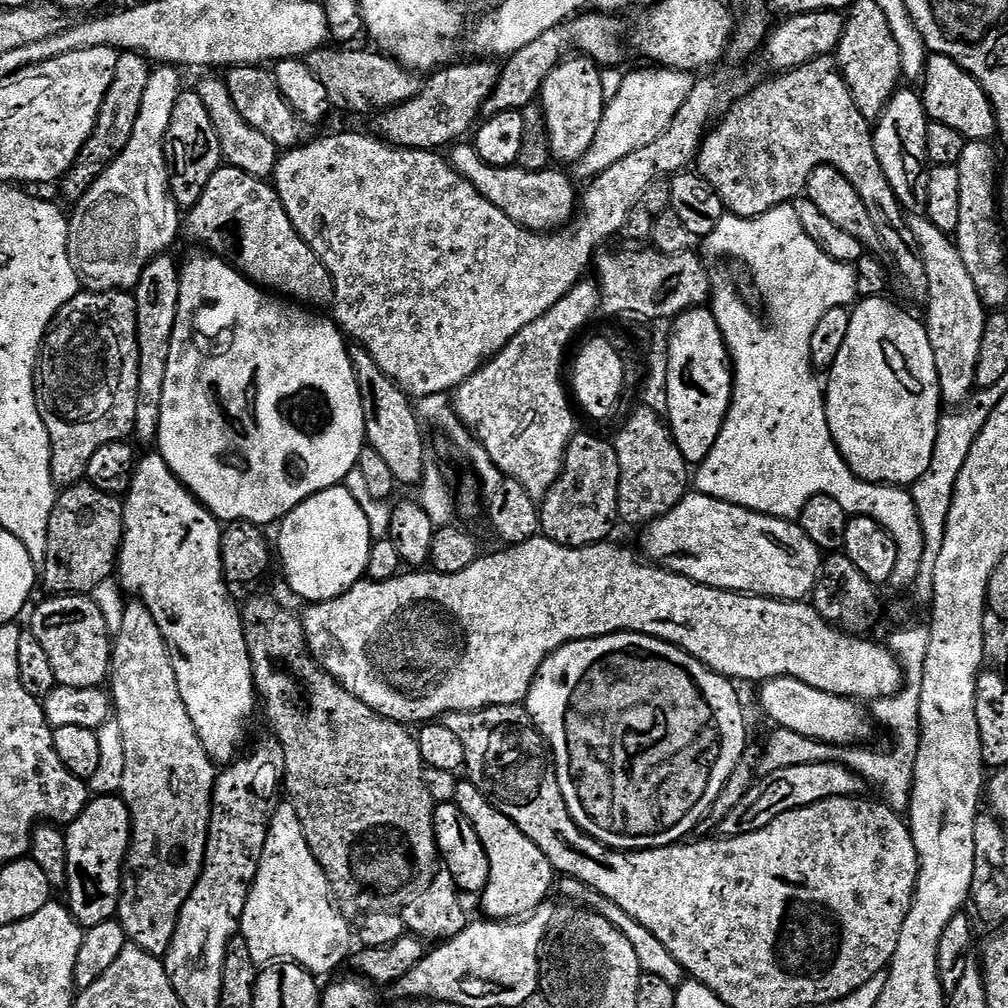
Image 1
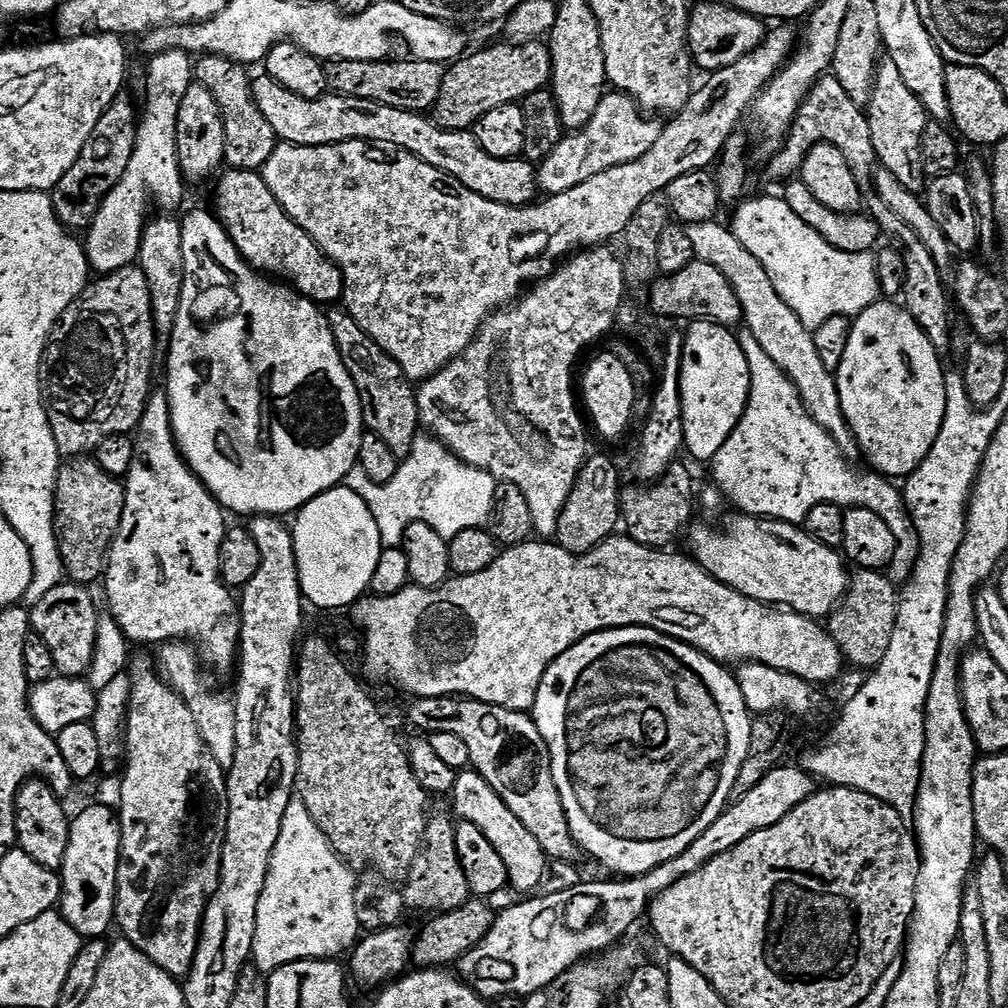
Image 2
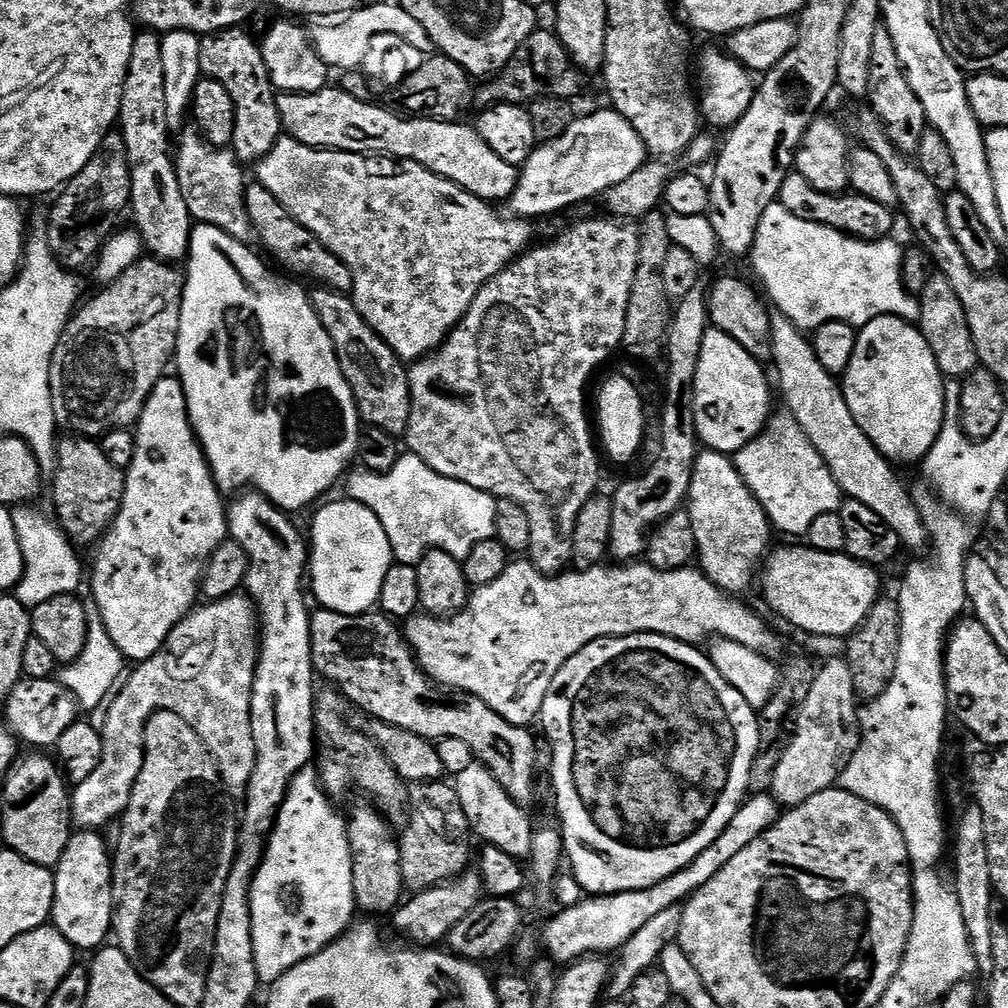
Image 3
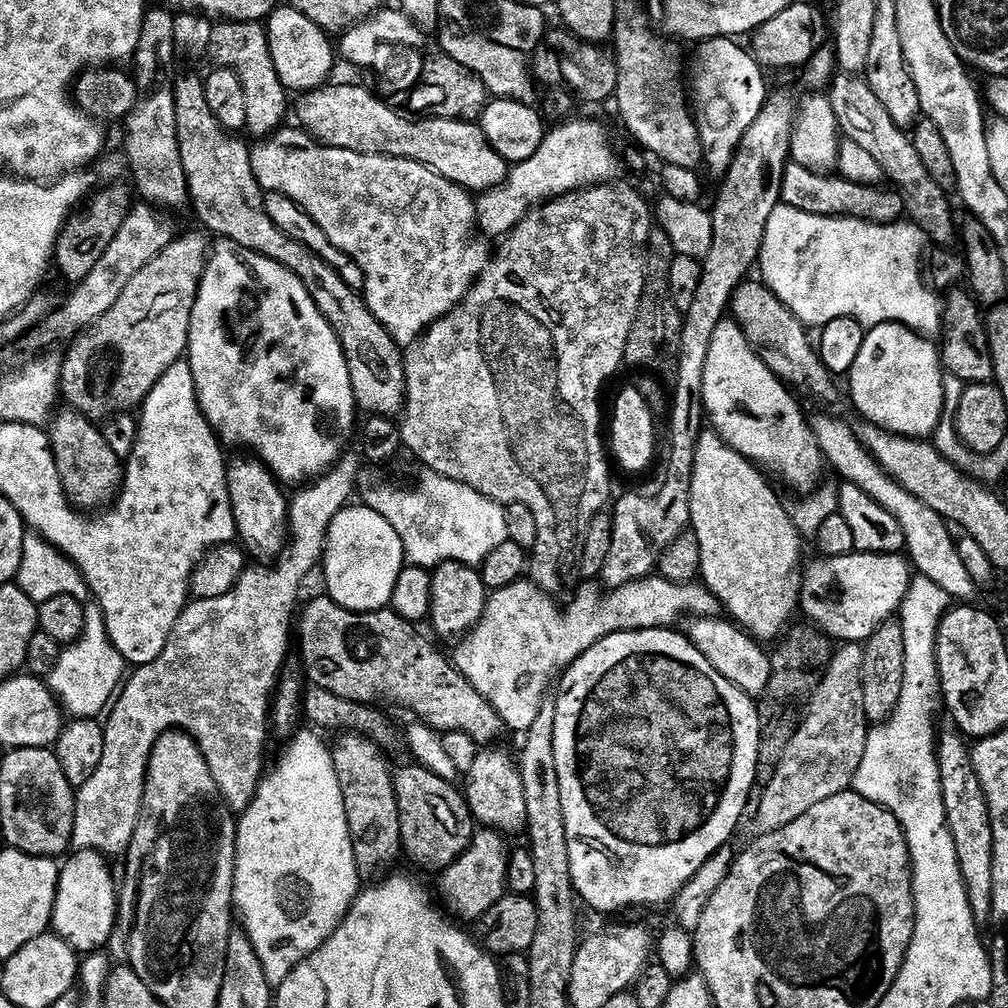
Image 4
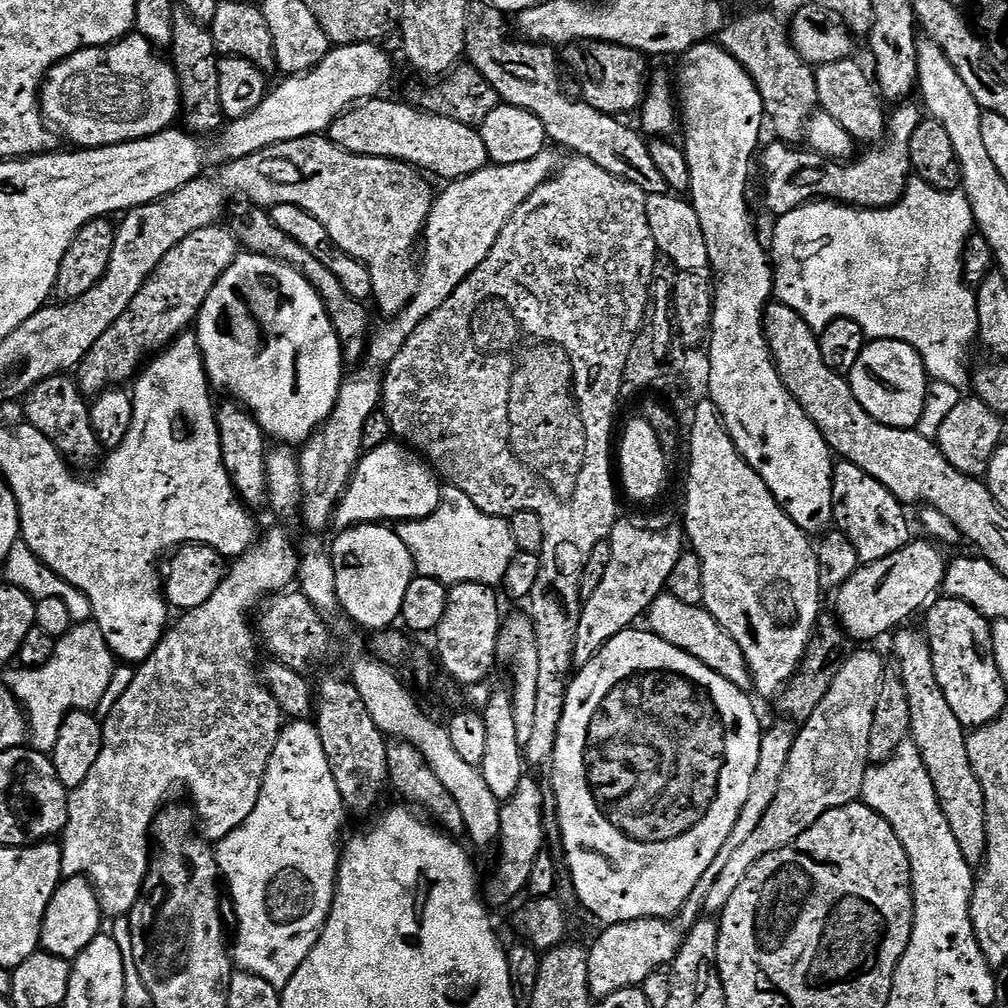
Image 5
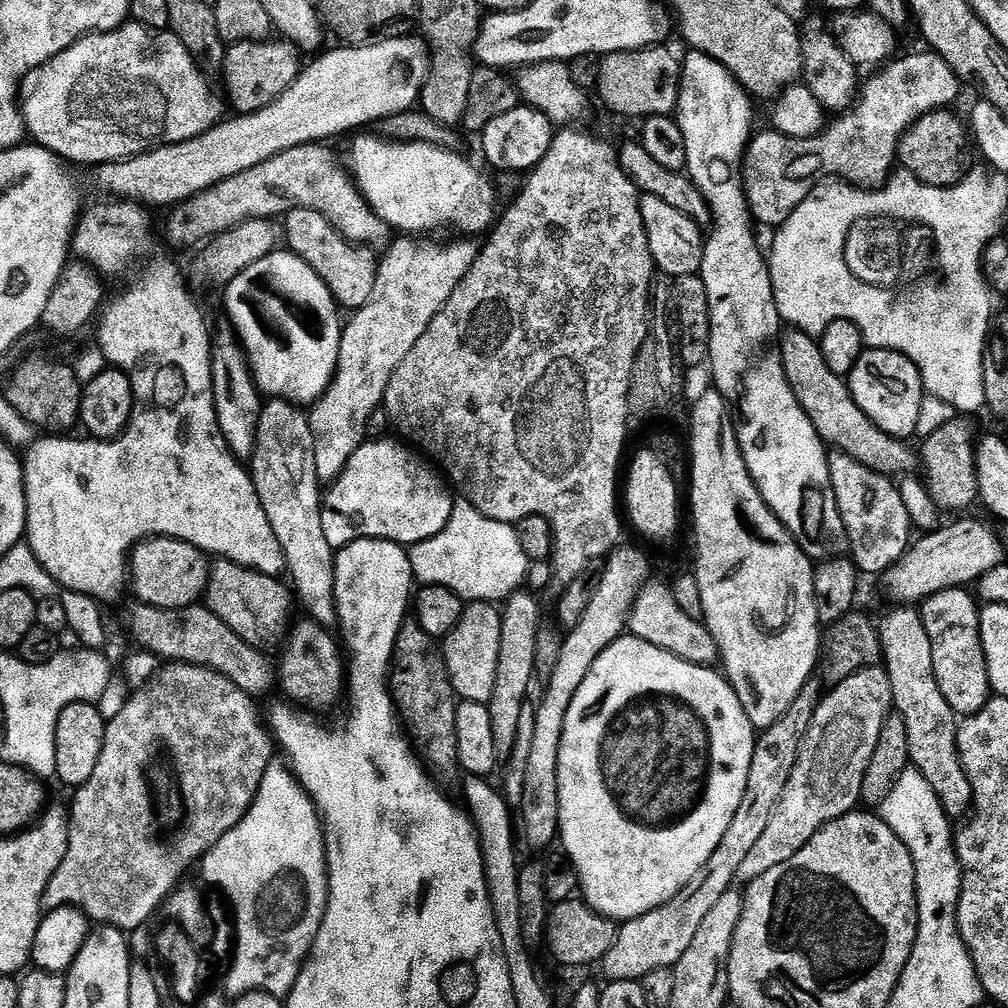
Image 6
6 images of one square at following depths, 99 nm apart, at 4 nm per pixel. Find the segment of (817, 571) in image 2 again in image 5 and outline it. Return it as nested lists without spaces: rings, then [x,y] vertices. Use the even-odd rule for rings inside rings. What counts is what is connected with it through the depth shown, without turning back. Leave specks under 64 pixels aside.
[[[913,539],[902,550],[857,568],[849,580],[835,589],[834,615],[853,641],[872,642],[868,640],[876,640],[884,635],[887,637],[893,630],[907,625],[911,621],[908,619],[943,589],[949,561],[944,560],[943,554],[939,552],[941,549],[935,543],[921,539]]]

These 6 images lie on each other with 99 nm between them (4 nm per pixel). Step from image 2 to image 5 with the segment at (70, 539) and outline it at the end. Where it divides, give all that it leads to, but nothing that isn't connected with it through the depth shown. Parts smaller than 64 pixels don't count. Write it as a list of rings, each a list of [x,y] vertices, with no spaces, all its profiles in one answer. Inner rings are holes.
[[[71,375],[51,376],[38,382],[28,393],[26,403],[28,405],[25,406],[24,412],[28,415],[25,416],[27,423],[32,424],[34,430],[41,432],[60,451],[60,455],[69,465],[92,464],[96,459],[101,459],[102,449],[90,422],[89,401]]]

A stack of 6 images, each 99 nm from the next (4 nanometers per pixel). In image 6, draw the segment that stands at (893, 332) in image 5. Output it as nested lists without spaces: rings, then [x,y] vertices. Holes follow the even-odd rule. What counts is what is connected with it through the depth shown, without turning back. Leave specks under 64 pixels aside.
[[[903,170],[897,171],[891,177],[889,183],[871,190],[856,187],[855,184],[847,182],[821,182],[817,184],[815,190],[801,202],[790,214],[790,218],[786,218],[786,222],[779,225],[775,229],[776,237],[772,240],[772,256],[770,252],[770,267],[772,270],[772,289],[774,290],[774,298],[776,299],[776,309],[780,311],[781,321],[785,325],[793,326],[795,329],[804,332],[808,336],[819,337],[826,330],[826,326],[830,326],[830,322],[835,320],[849,320],[858,326],[858,330],[864,336],[864,343],[868,348],[888,348],[892,352],[901,352],[914,361],[920,371],[920,377],[924,379],[924,390],[929,397],[937,396],[940,400],[949,400],[954,407],[957,408],[957,413],[972,414],[968,412],[976,412],[979,408],[985,407],[984,402],[984,379],[982,378],[982,366],[984,365],[984,346],[988,342],[992,321],[994,319],[994,311],[992,312],[992,299],[994,293],[984,278],[983,270],[976,272],[976,260],[972,260],[972,248],[968,248],[968,256],[956,256],[956,260],[952,260],[952,264],[948,264],[948,284],[944,284],[944,288],[928,288],[928,292],[924,292],[924,300],[920,300],[920,304],[913,302],[911,298],[905,298],[902,295],[901,289],[878,289],[877,286],[862,286],[860,282],[856,282],[850,272],[846,270],[848,258],[836,252],[836,238],[846,238],[848,232],[848,224],[864,214],[894,214],[899,218],[915,218],[921,222],[927,222],[931,227],[936,228],[935,232],[940,232],[940,236],[944,236],[944,244],[952,244],[952,240],[956,240],[956,244],[960,244],[960,240],[964,240],[964,236],[968,236],[968,232],[960,232],[960,228],[952,228],[952,220],[948,220],[948,204],[940,204],[940,196],[944,196],[944,192],[932,192],[934,186],[923,184],[920,179],[914,174]]]

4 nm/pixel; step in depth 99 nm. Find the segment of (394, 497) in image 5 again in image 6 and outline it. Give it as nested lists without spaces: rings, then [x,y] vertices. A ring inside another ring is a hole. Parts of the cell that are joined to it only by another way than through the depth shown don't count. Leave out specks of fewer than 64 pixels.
[[[369,439],[361,444],[350,462],[346,462],[343,474],[337,480],[331,481],[329,488],[332,489],[323,493],[326,538],[335,550],[365,538],[393,540],[395,544],[411,546],[432,538],[444,529],[446,522],[450,522],[454,495],[452,496],[453,489],[446,483],[445,477],[419,451],[413,450],[399,439],[388,439]]]

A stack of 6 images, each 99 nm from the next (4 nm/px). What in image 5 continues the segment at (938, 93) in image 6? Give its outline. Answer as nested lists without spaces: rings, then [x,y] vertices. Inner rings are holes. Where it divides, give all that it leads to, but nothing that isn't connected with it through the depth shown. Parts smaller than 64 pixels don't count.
[[[912,102],[901,103],[897,108],[900,109],[893,116],[891,113],[887,121],[883,141],[869,147],[872,149],[865,156],[857,155],[851,162],[830,160],[811,150],[796,152],[800,150],[783,142],[772,142],[768,149],[765,147],[764,204],[773,212],[773,217],[782,217],[817,198],[853,208],[889,208],[900,201],[912,172],[912,160],[908,156],[910,138],[914,130],[918,130],[922,112]]]

